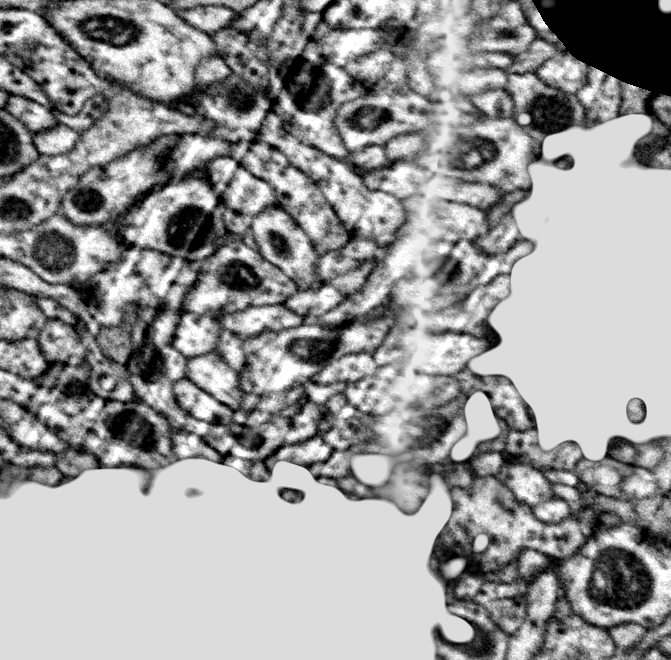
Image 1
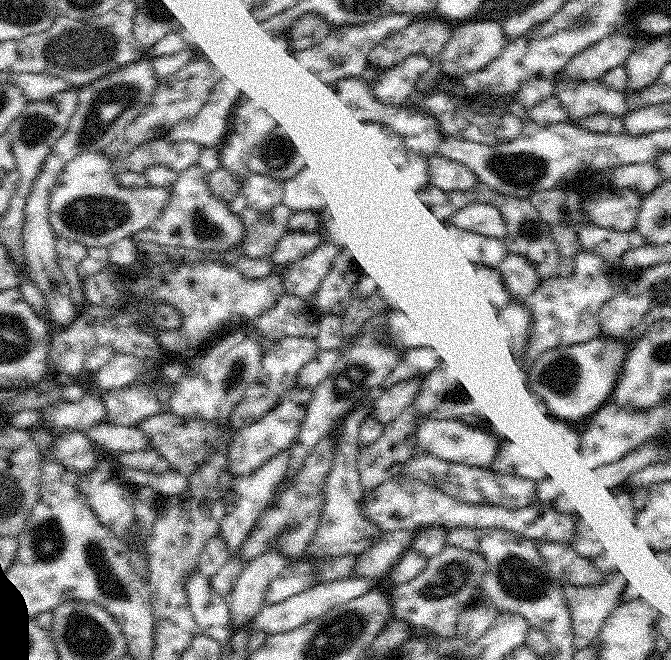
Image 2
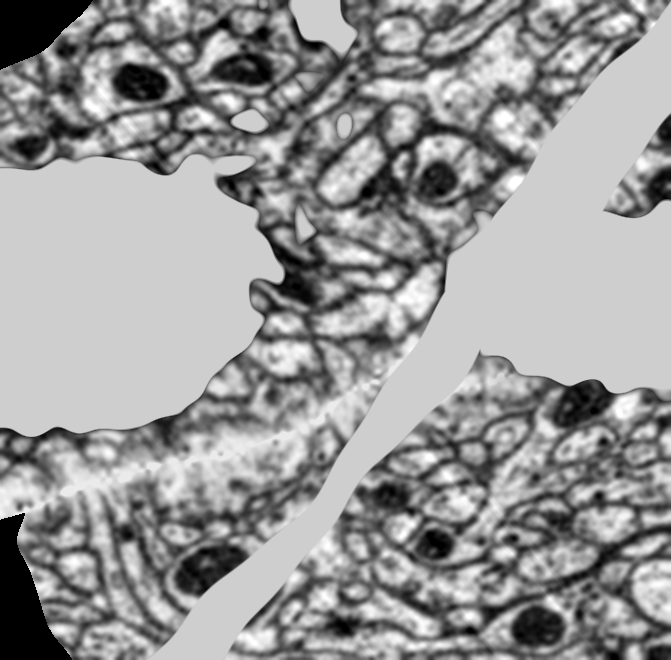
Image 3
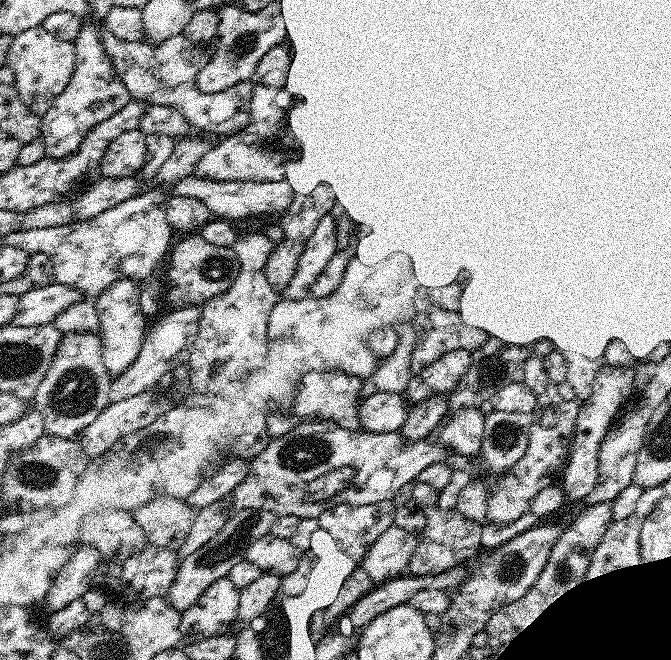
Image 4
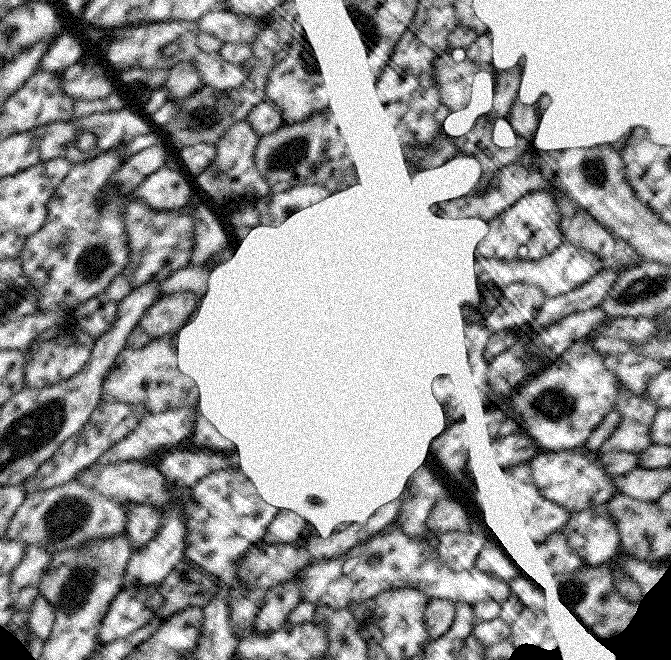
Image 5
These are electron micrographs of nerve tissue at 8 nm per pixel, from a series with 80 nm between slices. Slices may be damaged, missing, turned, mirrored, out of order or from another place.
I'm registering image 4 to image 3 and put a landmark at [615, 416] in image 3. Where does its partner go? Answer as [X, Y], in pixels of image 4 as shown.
[292, 488]

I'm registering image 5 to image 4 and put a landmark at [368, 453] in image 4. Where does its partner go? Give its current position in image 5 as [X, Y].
[109, 202]

